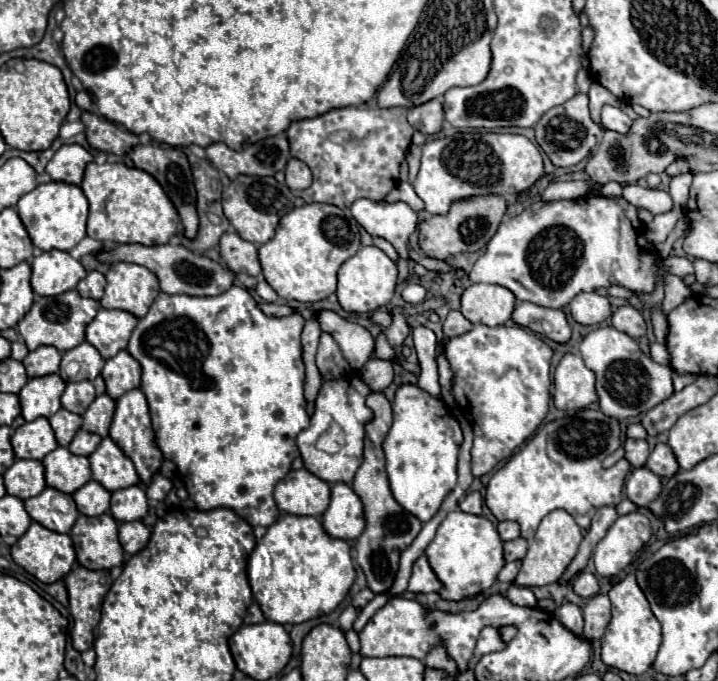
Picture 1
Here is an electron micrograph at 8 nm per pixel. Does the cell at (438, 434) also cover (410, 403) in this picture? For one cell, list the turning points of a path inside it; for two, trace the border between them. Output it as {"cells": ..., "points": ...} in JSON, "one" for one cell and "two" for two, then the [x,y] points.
{"cells":"one","points":[[425,433]]}

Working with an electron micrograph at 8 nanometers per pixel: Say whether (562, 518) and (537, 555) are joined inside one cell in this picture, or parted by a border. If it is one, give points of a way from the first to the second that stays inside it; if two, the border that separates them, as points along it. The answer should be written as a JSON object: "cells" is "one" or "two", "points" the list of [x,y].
{"cells":"one","points":[[552,532]]}

